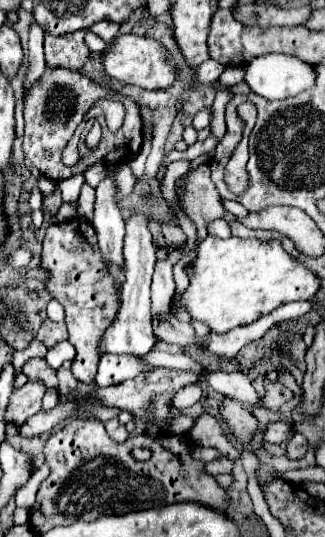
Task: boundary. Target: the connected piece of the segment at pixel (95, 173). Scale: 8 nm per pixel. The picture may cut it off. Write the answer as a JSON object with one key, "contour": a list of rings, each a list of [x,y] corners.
{"contour":[[[96,162],[92,168],[88,168],[84,172],[84,178],[86,178],[86,184],[90,184],[92,188],[96,188],[106,178],[106,164]]]}

